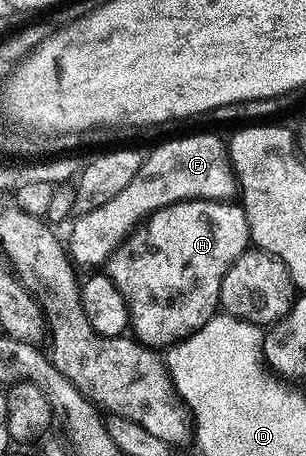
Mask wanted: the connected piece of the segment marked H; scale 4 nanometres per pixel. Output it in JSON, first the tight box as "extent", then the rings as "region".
{"extent":[104,200,250,350],"region":[[[181,200],[179,204],[169,204],[167,208],[162,208],[159,212],[153,212],[152,215],[147,216],[144,223],[135,228],[123,240],[121,246],[118,247],[117,253],[106,261],[104,272],[105,275],[112,278],[112,282],[116,282],[116,288],[120,290],[120,294],[124,294],[124,300],[130,311],[130,328],[133,335],[141,343],[155,350],[160,350],[176,340],[181,340],[183,336],[190,336],[191,333],[203,328],[216,315],[220,308],[220,286],[224,274],[233,266],[236,258],[243,256],[250,247],[250,231],[248,230],[248,222],[241,203],[227,202],[225,200]]]}

